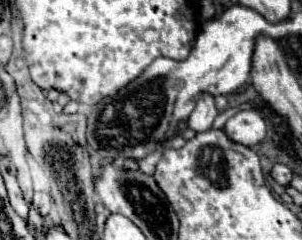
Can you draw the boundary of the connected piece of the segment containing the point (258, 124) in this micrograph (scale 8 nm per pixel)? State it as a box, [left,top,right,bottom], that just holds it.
[224,110,266,146]

